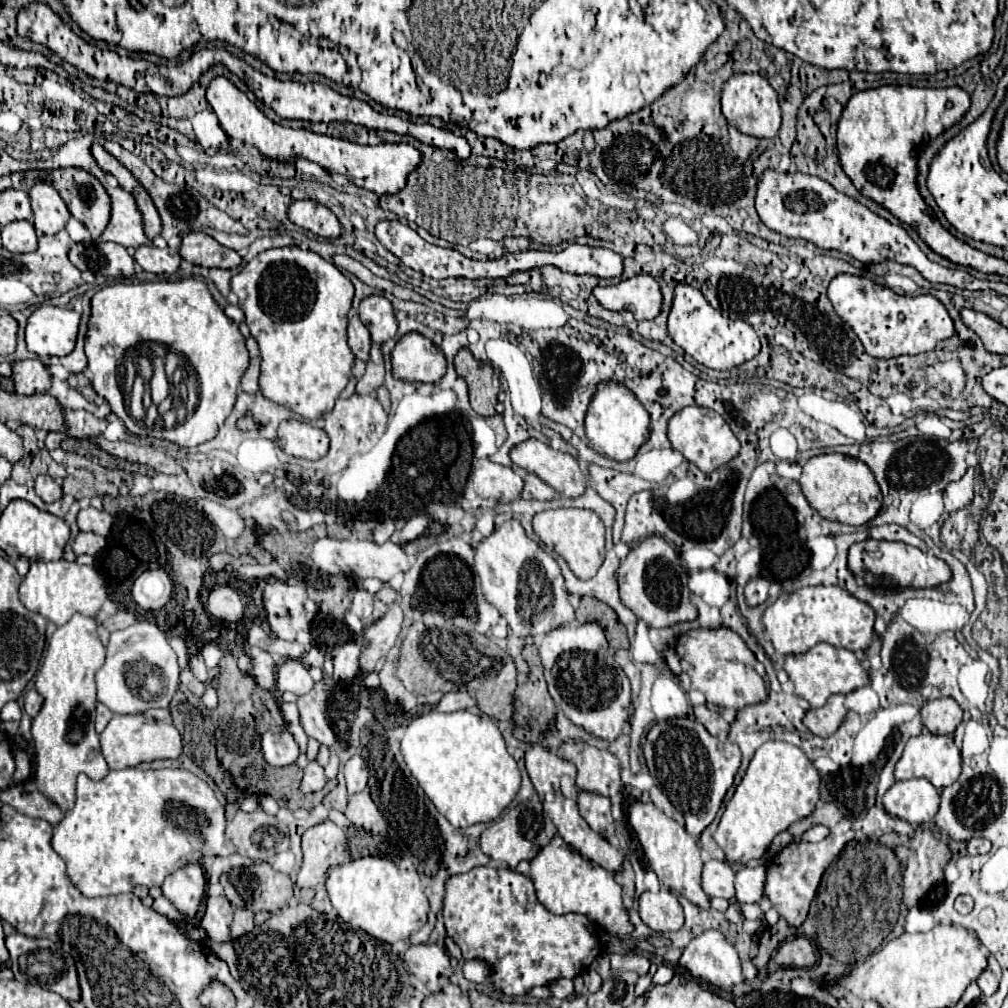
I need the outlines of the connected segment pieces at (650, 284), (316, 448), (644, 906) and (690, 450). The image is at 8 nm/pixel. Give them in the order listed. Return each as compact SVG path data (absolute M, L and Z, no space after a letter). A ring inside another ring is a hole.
M635 275L617 285L595 287L595 299L611 311L631 311L637 321L653 319L661 311L661 289L651 275Z
M293 419L279 425L277 441L287 455L301 459L321 459L329 449L329 437L323 429Z
M667 889L659 893L643 893L639 897L639 915L643 923L657 933L679 931L685 921L681 903Z
M685 407L677 411L669 421L669 433L667 433L673 449L683 453L691 463L695 463L701 471L709 473L725 465L729 459L733 459L739 453L739 441L729 429L727 421L715 413L713 409L703 407Z

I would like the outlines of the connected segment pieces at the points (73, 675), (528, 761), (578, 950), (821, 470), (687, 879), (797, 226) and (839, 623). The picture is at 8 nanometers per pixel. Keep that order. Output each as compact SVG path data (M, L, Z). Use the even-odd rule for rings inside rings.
M75 613L65 625L57 627L47 645L43 667L35 675L35 689L43 697L43 707L31 723L35 743L35 781L39 791L55 801L63 811L75 803L75 779L79 773L99 781L109 773L103 759L99 735L95 731L97 689L95 673L105 661L105 647L91 617Z
M541 743L531 745L531 749L525 753L525 767L529 773L531 783L535 785L535 791L539 793L539 799L543 803L543 809L547 809L547 815L553 819L553 823L559 829L559 835L571 845L575 847L583 857L595 861L597 865L601 865L603 869L611 871L611 873L619 873L623 869L623 855L619 855L619 849L613 847L605 837L601 837L597 831L593 831L587 821L581 817L579 809L577 809L577 785L575 785L575 765L567 759L557 757L557 753L553 749L547 749Z
M483 865L471 869L469 873L451 877L447 881L443 921L447 935L461 947L463 959L485 959L493 967L491 979L495 981L495 987L505 995L523 995L535 985L549 985L551 981L561 977L573 979L585 973L585 969L601 955L601 945L591 931L585 915L553 915L537 901L531 877L525 877L507 867Z
M841 453L811 457L803 467L799 485L813 509L817 509L829 521L841 521L847 525L869 523L879 513L883 503L881 489L871 469L863 461ZM853 495L857 495L859 499L851 499Z
M643 801L633 803L627 811L627 817L629 817L629 825L637 833L637 839L641 843L643 851L645 851L645 857L649 859L649 865L657 873L659 881L663 885L667 885L673 893L683 895L691 903L707 909L709 907L709 897L701 889L703 861L699 857L697 839L691 837L685 831L685 827L681 827L677 821L673 821L663 811L659 811L651 801L649 803L643 803Z
M767 169L759 175L757 195L755 195L755 209L761 221L785 235L785 237L799 237L805 241L815 243L819 249L835 249L847 253L863 263L879 263L885 259L911 265L915 267L929 283L947 283L959 289L991 289L989 281L981 281L967 271L941 267L925 257L919 245L907 235L901 225L893 225L887 219L879 217L877 213L869 211L855 199L839 193L827 181L805 175L805 173L777 173L775 169Z
M839 585L831 587L801 587L791 593L779 595L763 613L763 625L771 635L771 643L781 657L803 655L817 643L829 643L833 647L845 647L851 651L867 649L873 641L875 611L865 601L853 597Z

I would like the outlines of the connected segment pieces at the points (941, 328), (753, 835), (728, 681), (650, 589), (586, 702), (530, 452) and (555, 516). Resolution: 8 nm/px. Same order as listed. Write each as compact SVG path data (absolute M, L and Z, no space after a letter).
M837 275L827 289L827 297L833 303L835 313L851 325L865 351L873 357L889 359L925 353L935 349L937 341L943 341L955 333L953 319L949 317L945 305L933 295L897 295L889 287L877 285L867 277Z
M785 741L763 743L755 751L733 799L727 803L713 839L733 863L745 865L751 859L761 859L777 833L789 829L789 825L815 811L819 801L819 783L821 777L817 769L799 747Z
M729 627L691 629L689 633L677 639L675 651L679 655L679 661L683 663L685 673L689 673L689 669L695 669L695 677L691 677L691 685L707 697L707 703L713 703L717 707L741 709L755 701L763 701L763 697L768 695L764 666L757 661L749 645Z
M647 537L635 545L621 561L615 581L619 583L621 601L649 627L667 627L697 617L697 609L689 601L687 569L683 567L677 551L663 537Z
M561 625L543 637L539 655L543 661L549 693L557 707L587 733L607 741L617 739L627 723L631 687L627 675L609 653L609 643L601 625Z
M529 439L511 451L511 459L517 467L539 475L559 495L579 497L587 489L587 481L573 455L555 451L549 445Z
M549 509L533 517L533 529L547 549L559 553L579 579L591 579L605 557L605 527L601 519L587 509Z

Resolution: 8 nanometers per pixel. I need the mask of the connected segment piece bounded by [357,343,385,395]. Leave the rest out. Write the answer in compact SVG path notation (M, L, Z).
M373 343L371 345L371 357L367 361L367 371L357 381L357 393L359 395L373 393L377 387L383 385L383 377L385 377L385 361L383 361L383 353L381 353L381 345Z

